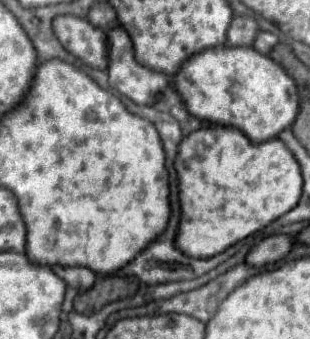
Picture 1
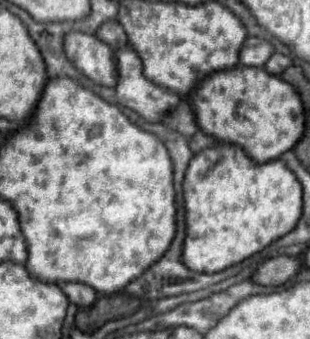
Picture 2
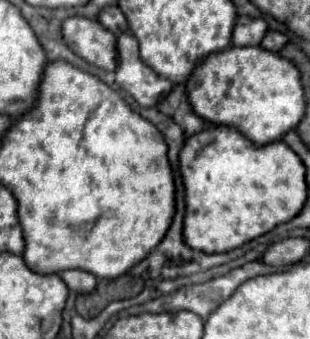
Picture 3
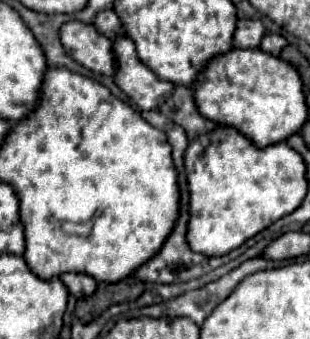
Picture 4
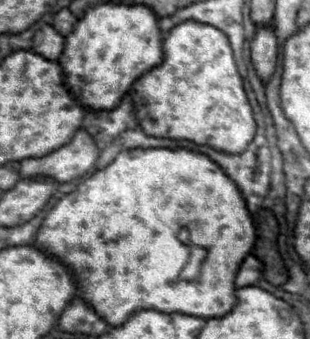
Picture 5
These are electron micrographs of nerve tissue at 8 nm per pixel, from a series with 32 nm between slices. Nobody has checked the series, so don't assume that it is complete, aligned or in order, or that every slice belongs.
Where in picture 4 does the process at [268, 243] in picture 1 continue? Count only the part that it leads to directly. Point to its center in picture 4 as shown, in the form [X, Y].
[290, 246]

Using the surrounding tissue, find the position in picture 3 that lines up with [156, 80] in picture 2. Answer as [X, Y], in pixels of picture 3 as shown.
[150, 63]

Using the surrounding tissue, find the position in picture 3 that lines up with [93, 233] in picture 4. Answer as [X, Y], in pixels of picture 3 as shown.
[96, 234]

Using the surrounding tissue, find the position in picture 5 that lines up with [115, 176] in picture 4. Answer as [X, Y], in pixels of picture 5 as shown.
[151, 210]

